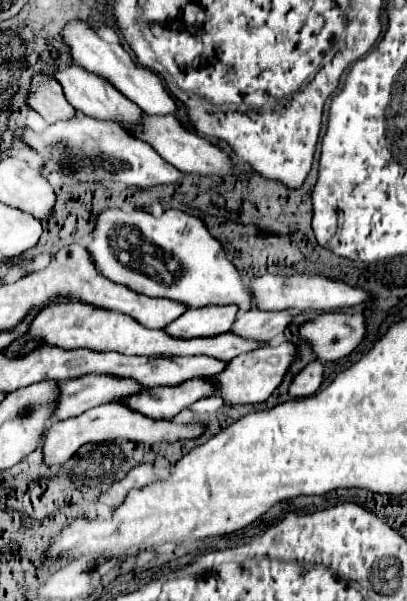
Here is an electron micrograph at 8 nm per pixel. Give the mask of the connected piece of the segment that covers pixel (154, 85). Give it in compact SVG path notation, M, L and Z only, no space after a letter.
M71 21L71 23L67 23L67 27L63 29L61 35L63 35L65 43L69 43L75 61L79 65L83 65L83 69L87 69L89 73L95 73L95 75L103 77L105 81L111 81L111 85L117 91L121 91L127 99L131 99L135 105L139 105L147 115L161 115L161 117L165 117L165 115L177 115L177 105L171 99L171 95L167 93L167 89L163 87L161 79L153 71L149 71L149 69L133 63L131 55L121 47L121 43L107 43L107 41L103 41L83 21Z

